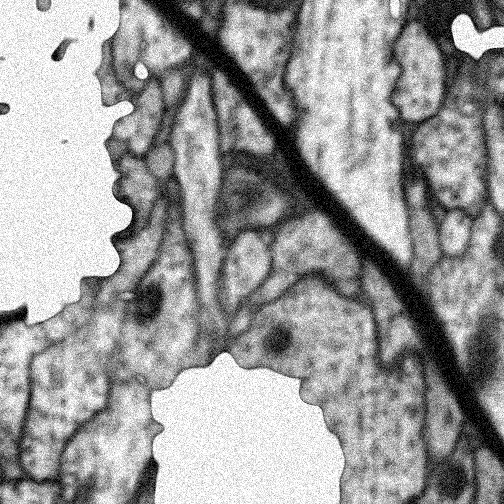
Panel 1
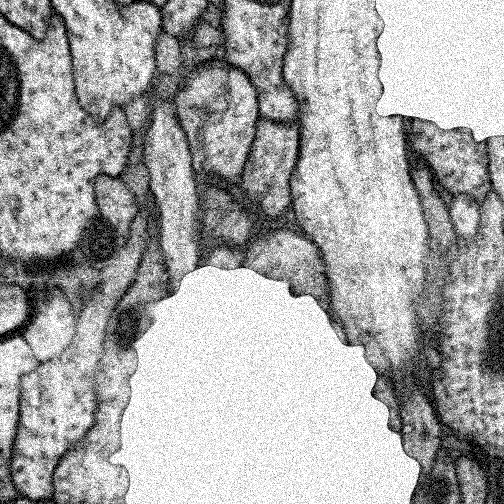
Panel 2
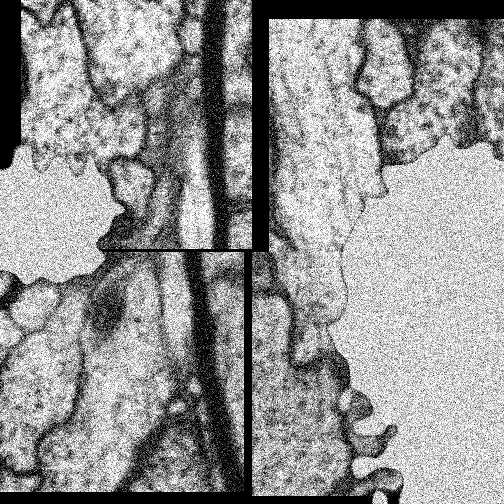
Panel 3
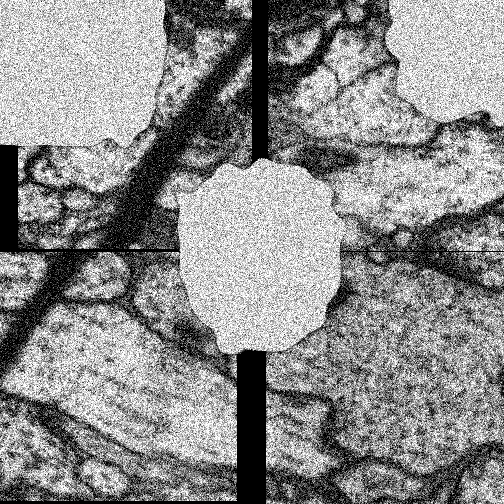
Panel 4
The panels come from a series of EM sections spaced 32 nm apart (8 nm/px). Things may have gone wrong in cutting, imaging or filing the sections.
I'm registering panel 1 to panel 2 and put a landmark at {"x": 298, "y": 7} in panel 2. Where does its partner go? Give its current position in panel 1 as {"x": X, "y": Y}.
{"x": 308, "y": 11}

